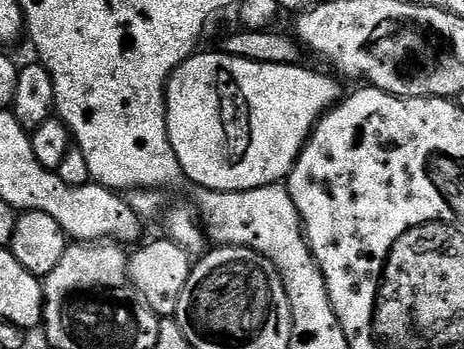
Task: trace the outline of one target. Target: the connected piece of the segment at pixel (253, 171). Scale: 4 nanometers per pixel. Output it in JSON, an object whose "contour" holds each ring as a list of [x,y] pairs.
{"contour":[[[221,51],[215,53],[195,52],[181,67],[174,70],[174,74],[166,82],[166,126],[168,127],[168,139],[172,143],[172,151],[176,151],[176,159],[180,163],[185,180],[195,181],[195,186],[203,189],[215,189],[221,193],[243,193],[249,189],[259,189],[265,185],[276,185],[285,182],[290,176],[292,167],[300,155],[300,151],[306,145],[311,131],[317,125],[318,120],[329,109],[333,109],[343,96],[344,90],[333,81],[335,78],[329,72],[317,73],[314,69],[305,69],[305,64],[273,65],[272,63],[256,63],[248,59],[236,59],[232,55]]]}

